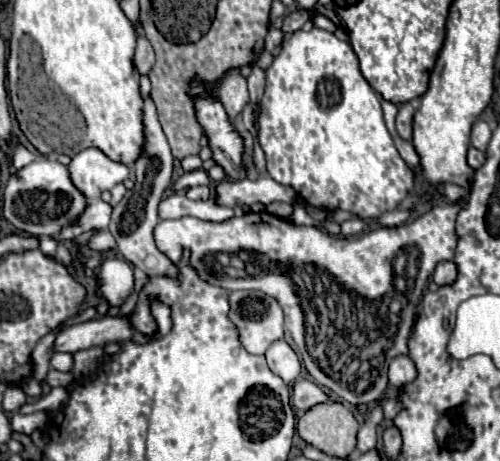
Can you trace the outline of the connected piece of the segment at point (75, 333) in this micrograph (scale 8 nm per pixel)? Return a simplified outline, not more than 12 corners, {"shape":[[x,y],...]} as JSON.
{"shape":[[128,317],[92,319],[56,335],[54,353],[146,341]]}

